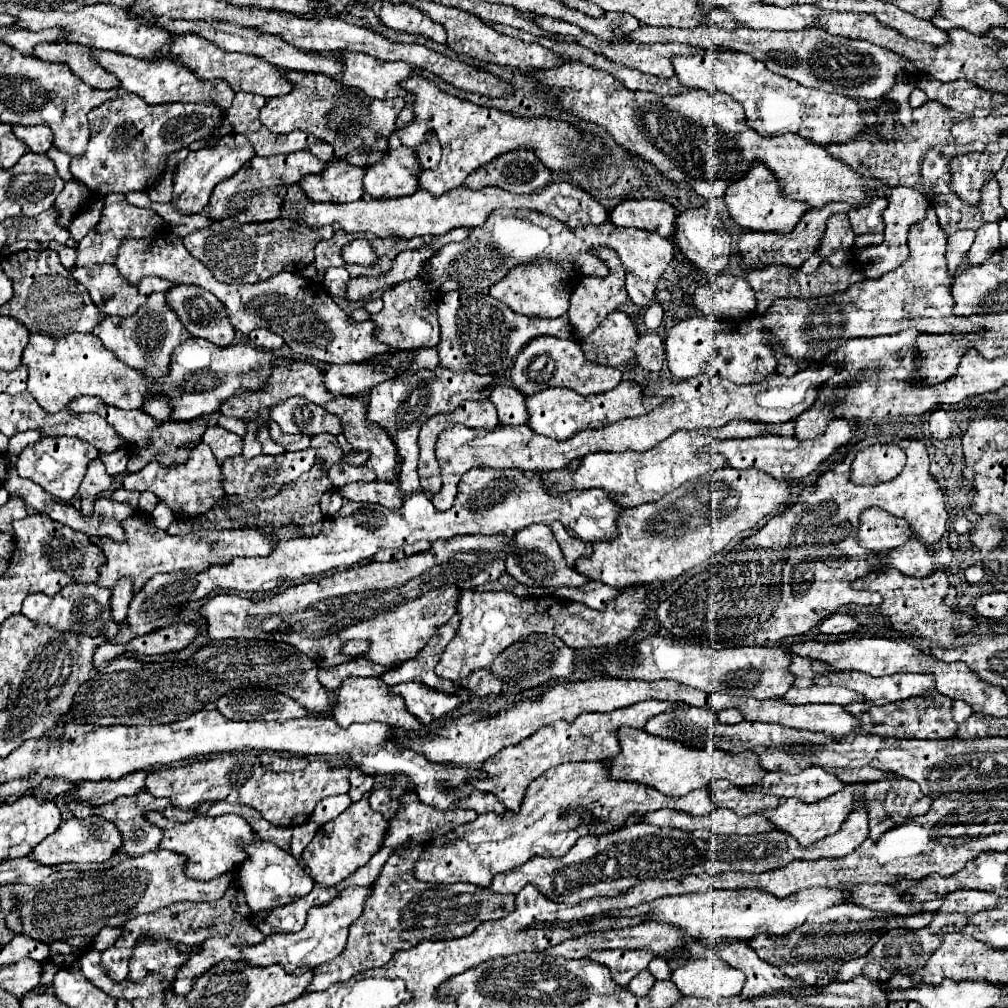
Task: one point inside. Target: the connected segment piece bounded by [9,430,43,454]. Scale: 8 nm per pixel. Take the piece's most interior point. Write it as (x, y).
(19, 441)

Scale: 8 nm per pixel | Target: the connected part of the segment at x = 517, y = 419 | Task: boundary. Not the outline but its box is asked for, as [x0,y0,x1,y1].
[489,386,529,424]

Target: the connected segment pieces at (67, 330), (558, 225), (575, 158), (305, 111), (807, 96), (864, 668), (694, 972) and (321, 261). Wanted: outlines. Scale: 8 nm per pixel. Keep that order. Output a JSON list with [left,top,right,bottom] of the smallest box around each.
[[1,250,99,338],[421,210,673,306],[399,76,609,196],[261,72,405,168],[673,50,865,146],[789,637,919,676],[671,958,745,1000],[315,230,349,272]]

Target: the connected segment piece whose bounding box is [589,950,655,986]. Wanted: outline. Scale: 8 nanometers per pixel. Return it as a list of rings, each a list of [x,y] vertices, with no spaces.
[[[595,950],[589,958],[611,969],[611,976],[619,986],[627,986],[629,980],[639,974],[655,957],[647,950]]]

